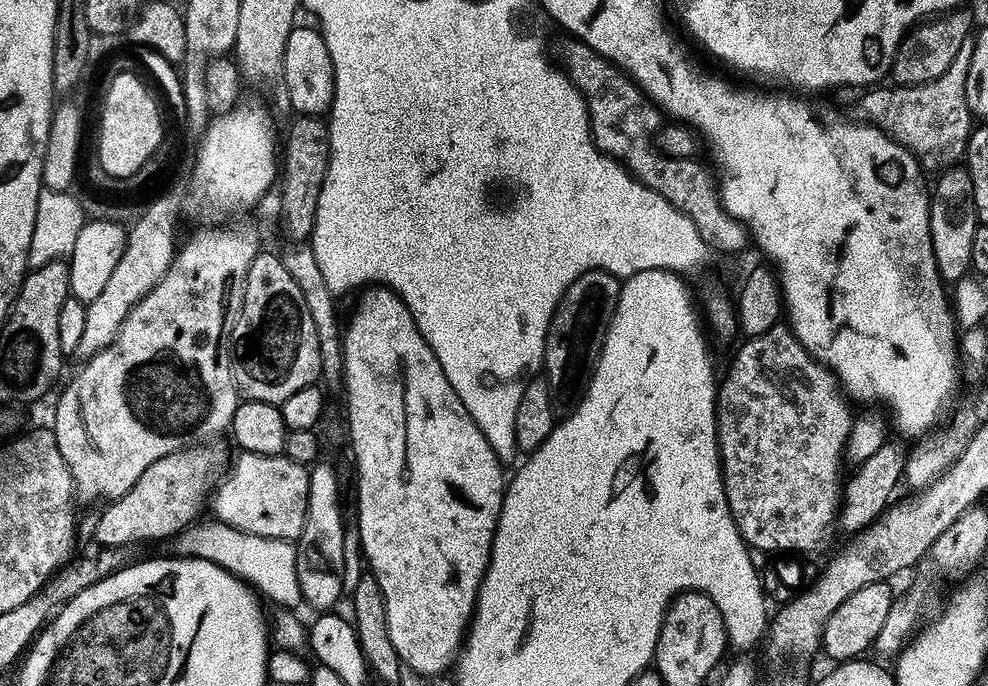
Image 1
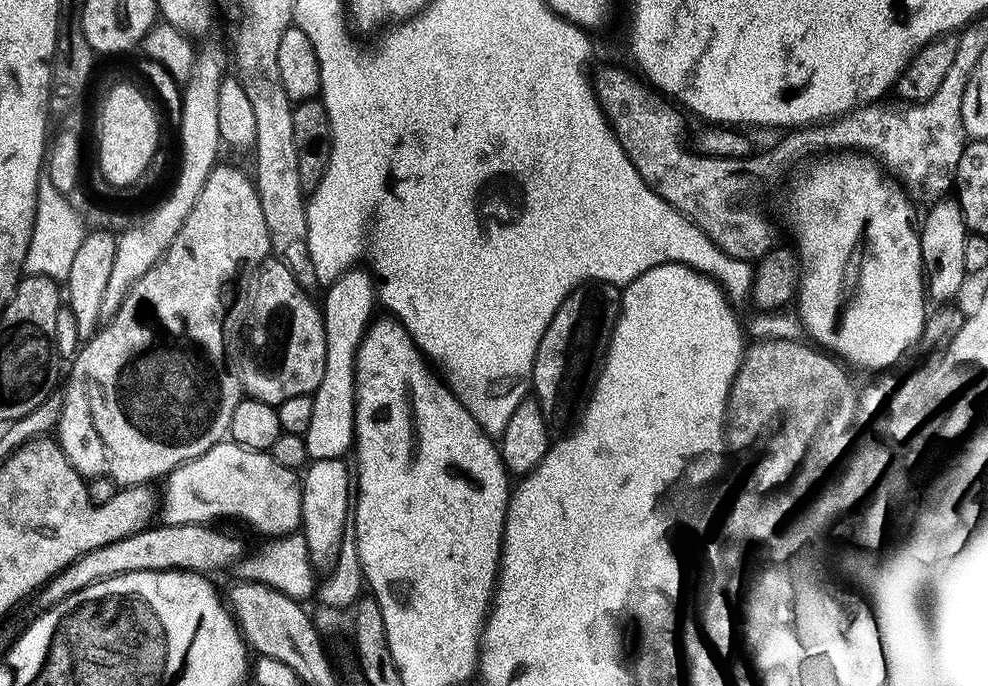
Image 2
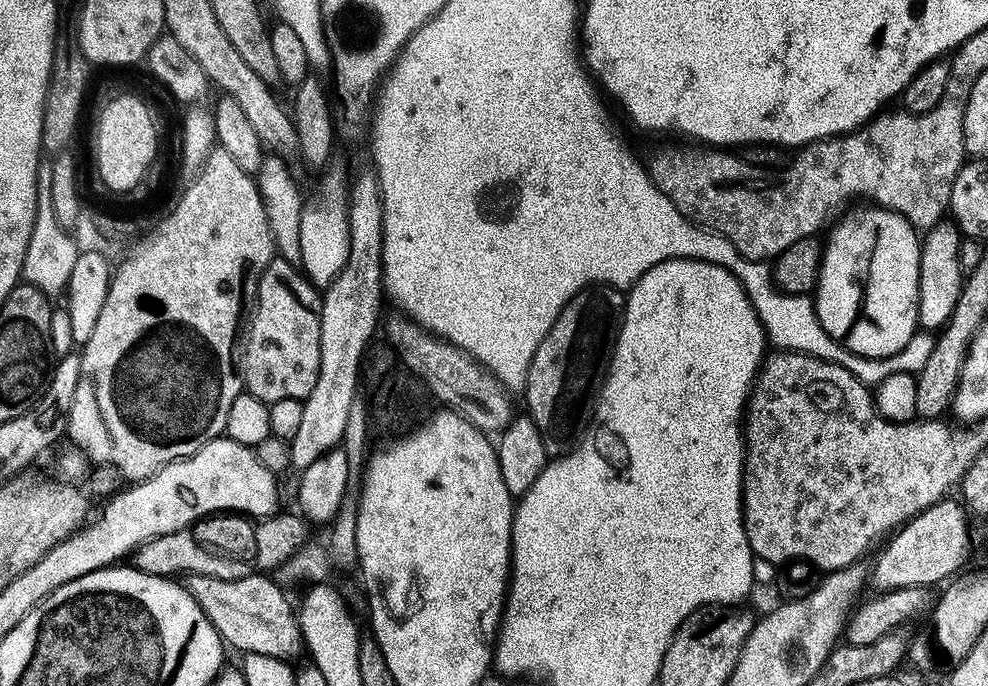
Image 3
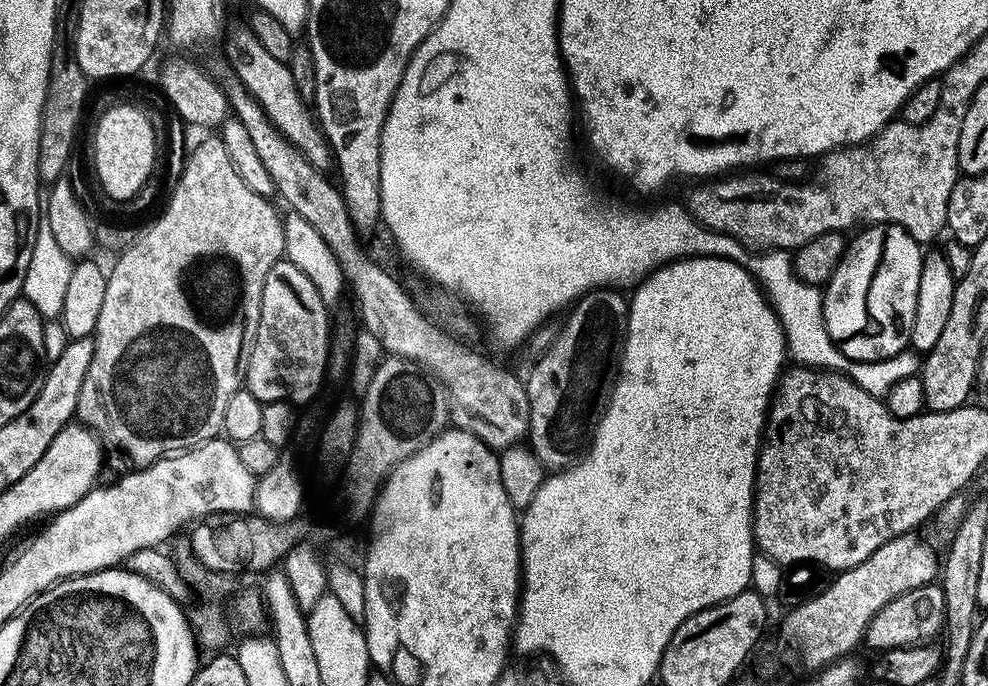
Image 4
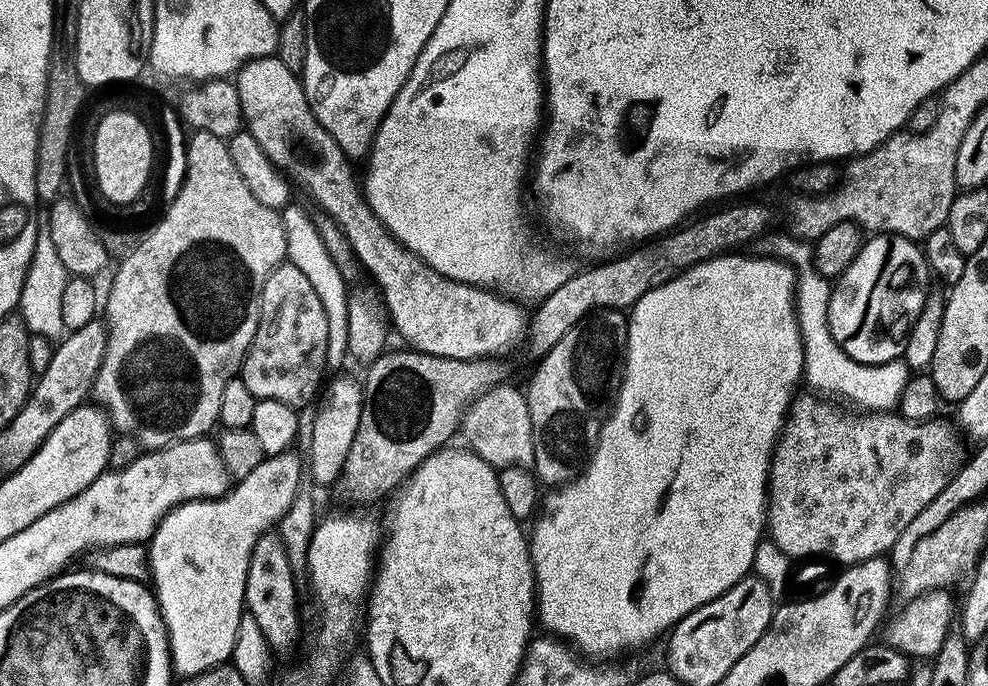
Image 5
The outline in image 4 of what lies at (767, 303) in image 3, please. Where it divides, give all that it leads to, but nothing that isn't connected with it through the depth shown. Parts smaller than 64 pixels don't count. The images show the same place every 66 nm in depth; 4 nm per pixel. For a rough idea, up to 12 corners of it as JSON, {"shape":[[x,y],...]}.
{"shape":[[785,249],[734,256],[764,290],[797,365],[842,372],[887,397],[922,360],[851,360],[830,338],[824,294]]}

